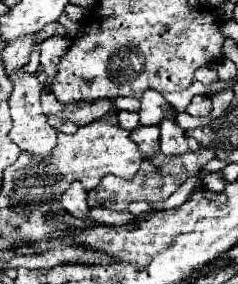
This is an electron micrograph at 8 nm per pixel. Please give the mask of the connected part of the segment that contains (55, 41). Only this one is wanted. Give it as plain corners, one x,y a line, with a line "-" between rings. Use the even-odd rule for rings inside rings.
53,35
41,43
41,67
47,73
45,89
51,87
53,73
57,73
57,65
59,65
61,55
65,55
65,51
69,51
69,43
71,43
71,39
63,37
63,35

